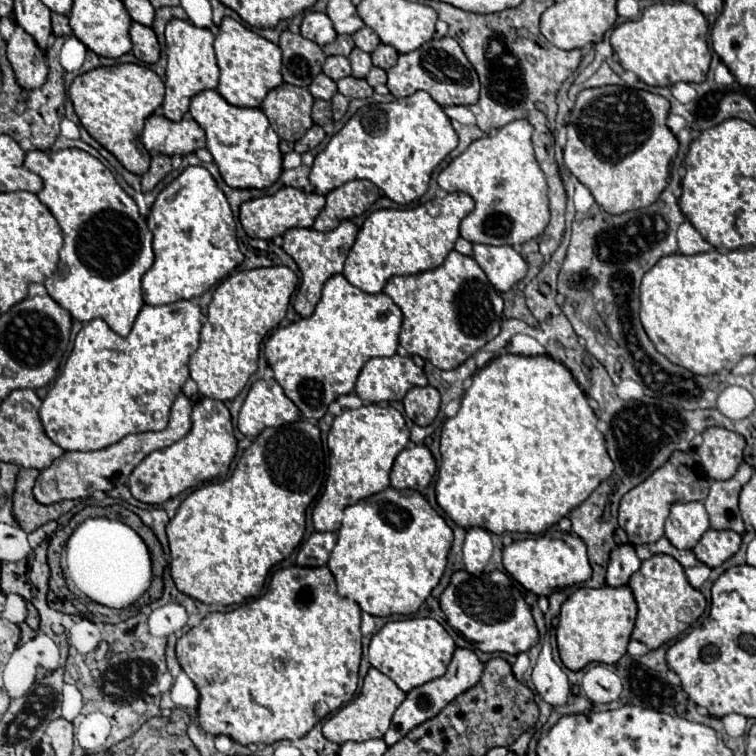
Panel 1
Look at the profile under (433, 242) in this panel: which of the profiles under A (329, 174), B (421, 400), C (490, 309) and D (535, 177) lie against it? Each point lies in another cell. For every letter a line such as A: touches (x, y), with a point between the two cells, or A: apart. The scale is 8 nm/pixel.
A: touches (413, 203)
B: apart
C: touches (417, 273)
D: touches (470, 212)

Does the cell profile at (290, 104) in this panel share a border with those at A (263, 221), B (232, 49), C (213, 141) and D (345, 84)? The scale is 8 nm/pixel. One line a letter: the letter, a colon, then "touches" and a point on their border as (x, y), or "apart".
A: apart
B: touches (268, 93)
C: touches (270, 123)
D: apart

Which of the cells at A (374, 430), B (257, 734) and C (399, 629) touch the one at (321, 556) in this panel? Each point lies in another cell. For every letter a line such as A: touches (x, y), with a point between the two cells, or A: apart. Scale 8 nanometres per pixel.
A: touches (326, 531)
B: touches (310, 567)
C: apart

